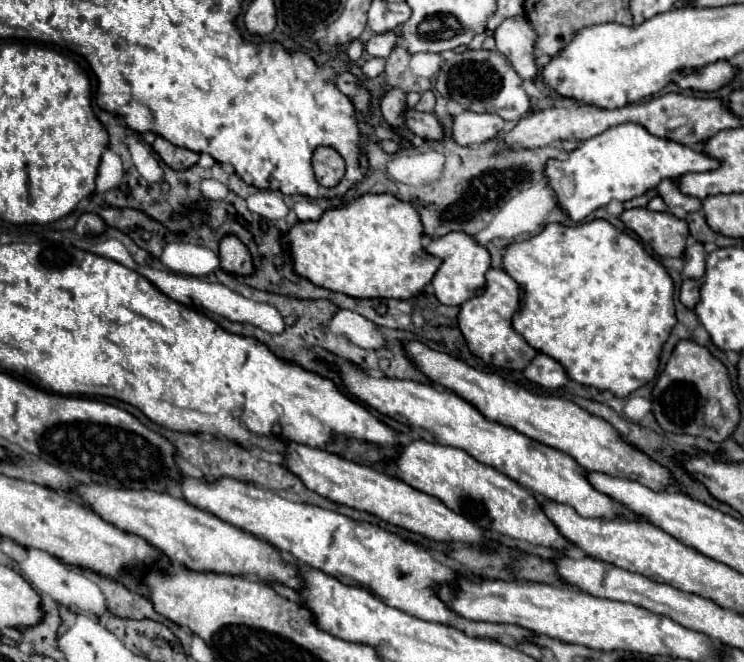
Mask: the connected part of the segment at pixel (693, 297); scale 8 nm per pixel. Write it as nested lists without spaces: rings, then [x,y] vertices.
[[[684,280],[682,282],[682,288],[680,288],[680,302],[686,306],[686,308],[692,308],[698,304],[700,300],[700,286],[702,282],[700,280]]]

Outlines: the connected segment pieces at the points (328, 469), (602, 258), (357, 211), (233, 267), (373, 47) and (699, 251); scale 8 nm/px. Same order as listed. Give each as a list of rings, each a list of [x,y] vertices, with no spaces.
[[[286,442],[286,448],[282,452],[286,468],[298,476],[306,488],[318,492],[320,496],[334,500],[338,504],[346,504],[350,508],[368,512],[378,516],[384,522],[390,522],[394,526],[400,526],[410,532],[418,532],[426,538],[432,538],[436,542],[466,542],[466,544],[480,544],[484,542],[482,528],[476,526],[474,522],[466,520],[464,516],[458,516],[456,512],[448,510],[438,498],[418,492],[404,484],[402,480],[396,480],[368,464],[360,464],[354,460],[346,460],[338,454],[312,448],[306,444],[296,444],[296,442]]]
[[[590,220],[590,222],[582,222],[582,224],[572,224],[572,226],[566,226],[566,224],[548,224],[540,234],[532,236],[530,240],[512,242],[506,248],[506,254],[504,254],[504,270],[520,284],[520,288],[524,292],[520,312],[514,314],[514,328],[516,328],[516,332],[522,334],[524,340],[532,348],[536,348],[536,350],[552,356],[554,360],[558,360],[566,368],[566,372],[568,372],[568,376],[572,380],[576,380],[580,384],[586,384],[586,386],[594,386],[598,390],[610,390],[616,396],[630,396],[632,392],[636,392],[638,388],[642,388],[644,384],[648,384],[656,376],[658,364],[660,364],[662,346],[668,340],[670,330],[676,324],[674,282],[672,282],[670,274],[666,272],[666,268],[654,256],[650,256],[636,238],[632,238],[630,234],[618,230],[608,220]]]
[[[364,194],[342,208],[326,210],[324,216],[316,222],[298,222],[284,236],[284,240],[290,244],[296,274],[308,278],[322,288],[342,292],[352,298],[408,300],[424,292],[424,288],[432,282],[436,270],[442,264],[440,258],[424,250],[422,236],[424,228],[420,222],[420,214],[410,202],[402,202],[392,194]]]
[[[230,234],[220,240],[220,264],[226,272],[248,276],[254,272],[252,256],[238,236]]]
[[[376,34],[368,40],[366,50],[370,56],[378,56],[378,58],[388,58],[390,52],[396,48],[398,36],[396,34]]]
[[[692,242],[684,256],[684,276],[686,278],[702,278],[706,272],[706,250],[700,242]]]

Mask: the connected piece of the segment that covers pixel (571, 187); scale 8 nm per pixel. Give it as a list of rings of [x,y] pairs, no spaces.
[[[620,124],[584,140],[580,148],[570,152],[568,160],[548,160],[546,178],[558,196],[560,208],[568,212],[574,222],[580,222],[610,200],[626,202],[654,190],[666,178],[680,178],[688,172],[708,172],[718,166],[720,162],[716,158],[690,146],[652,136],[640,124]]]

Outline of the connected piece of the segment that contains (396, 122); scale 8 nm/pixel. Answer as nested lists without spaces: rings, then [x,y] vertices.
[[[392,88],[392,90],[382,98],[380,110],[382,110],[384,120],[386,120],[392,128],[404,126],[404,114],[406,114],[406,110],[408,110],[408,106],[406,106],[406,92],[404,92],[402,88]]]

